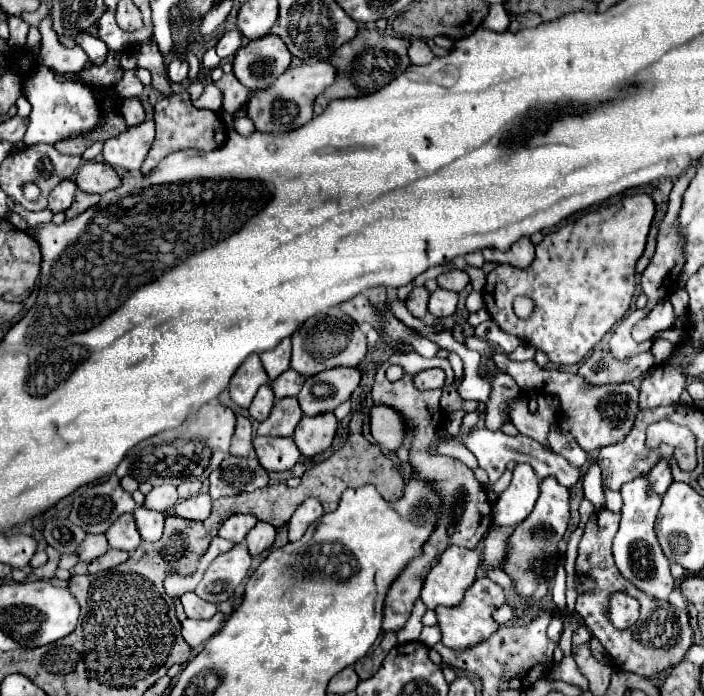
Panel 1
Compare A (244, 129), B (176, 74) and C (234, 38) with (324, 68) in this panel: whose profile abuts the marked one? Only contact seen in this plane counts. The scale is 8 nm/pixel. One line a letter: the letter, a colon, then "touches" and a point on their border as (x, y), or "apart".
A: touches (251, 121)
B: apart
C: apart

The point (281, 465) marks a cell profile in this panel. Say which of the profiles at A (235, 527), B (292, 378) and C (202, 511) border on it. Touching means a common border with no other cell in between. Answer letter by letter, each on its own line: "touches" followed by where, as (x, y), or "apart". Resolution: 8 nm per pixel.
A: apart
B: apart
C: apart

